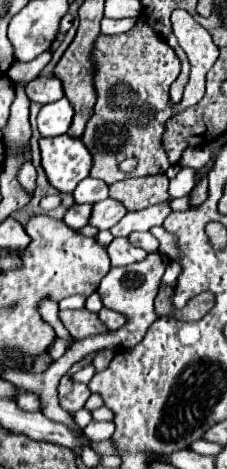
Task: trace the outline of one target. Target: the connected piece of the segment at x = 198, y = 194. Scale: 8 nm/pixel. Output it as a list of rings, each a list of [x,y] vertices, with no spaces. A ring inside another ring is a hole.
[[[207,177],[201,179],[201,183],[193,189],[193,193],[191,193],[191,205],[201,205],[205,201],[205,197],[207,197]]]

